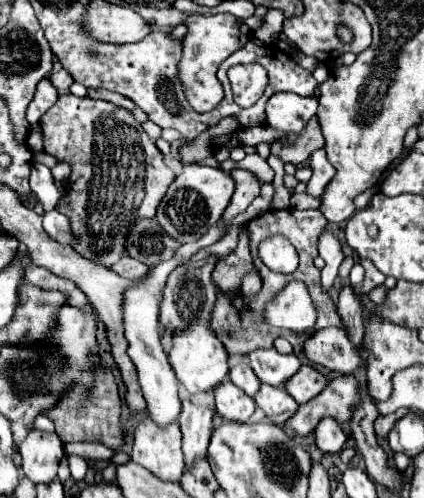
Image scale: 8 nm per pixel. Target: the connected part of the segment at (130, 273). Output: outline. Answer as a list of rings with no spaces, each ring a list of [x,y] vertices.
[[[124,257],[124,259],[120,259],[118,263],[112,265],[112,269],[114,269],[120,277],[130,279],[130,281],[148,273],[148,267],[146,267],[144,263],[140,263],[140,261],[132,259],[132,257]]]

